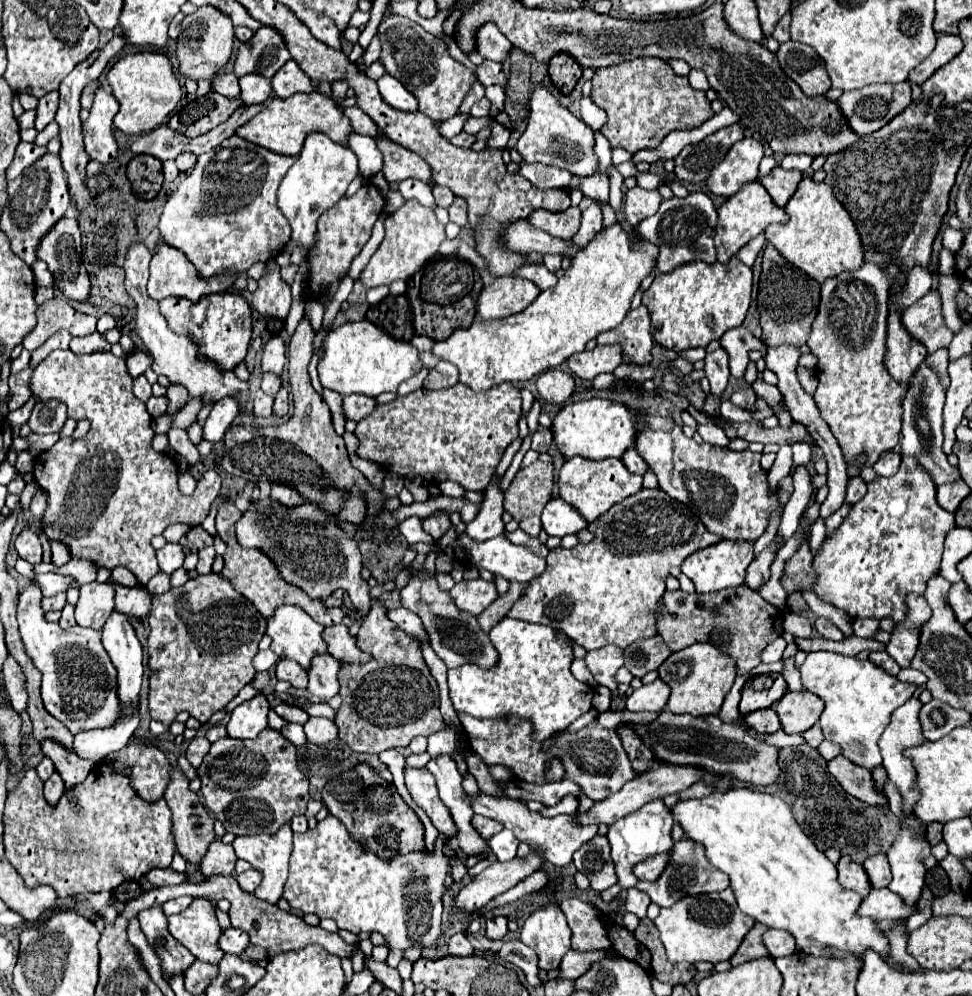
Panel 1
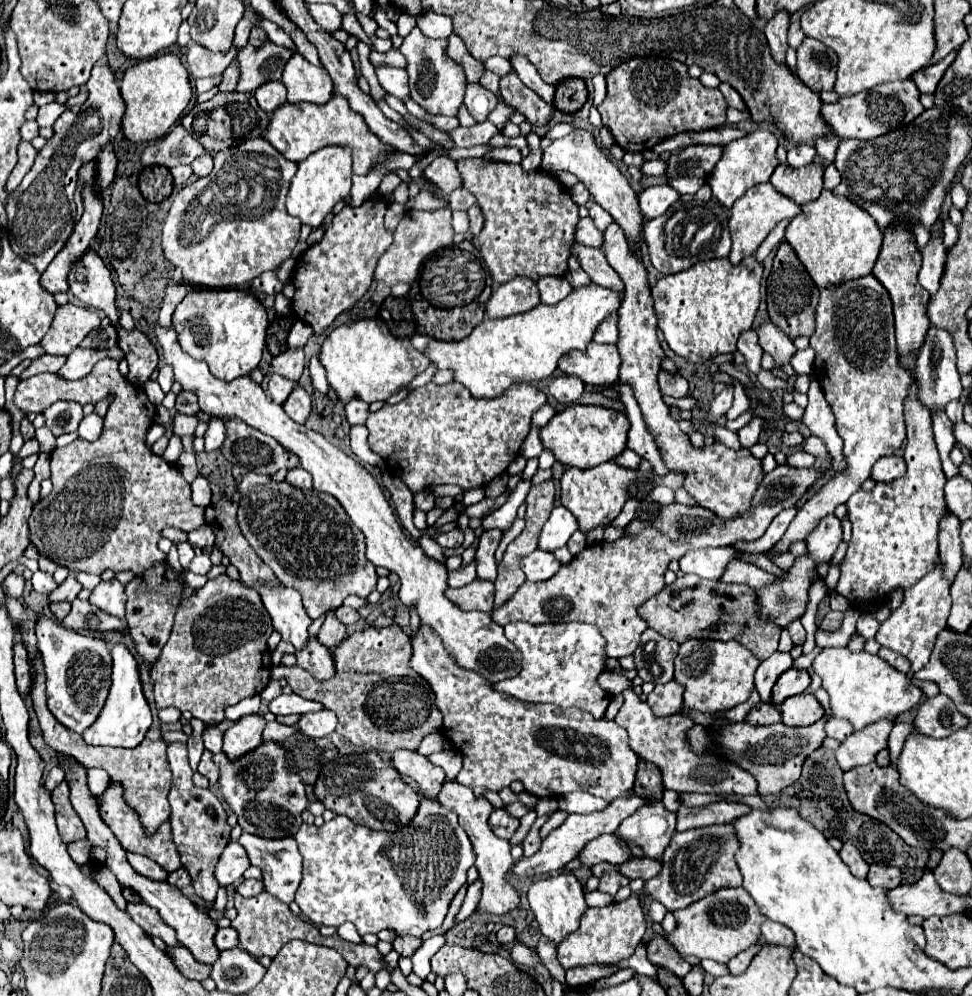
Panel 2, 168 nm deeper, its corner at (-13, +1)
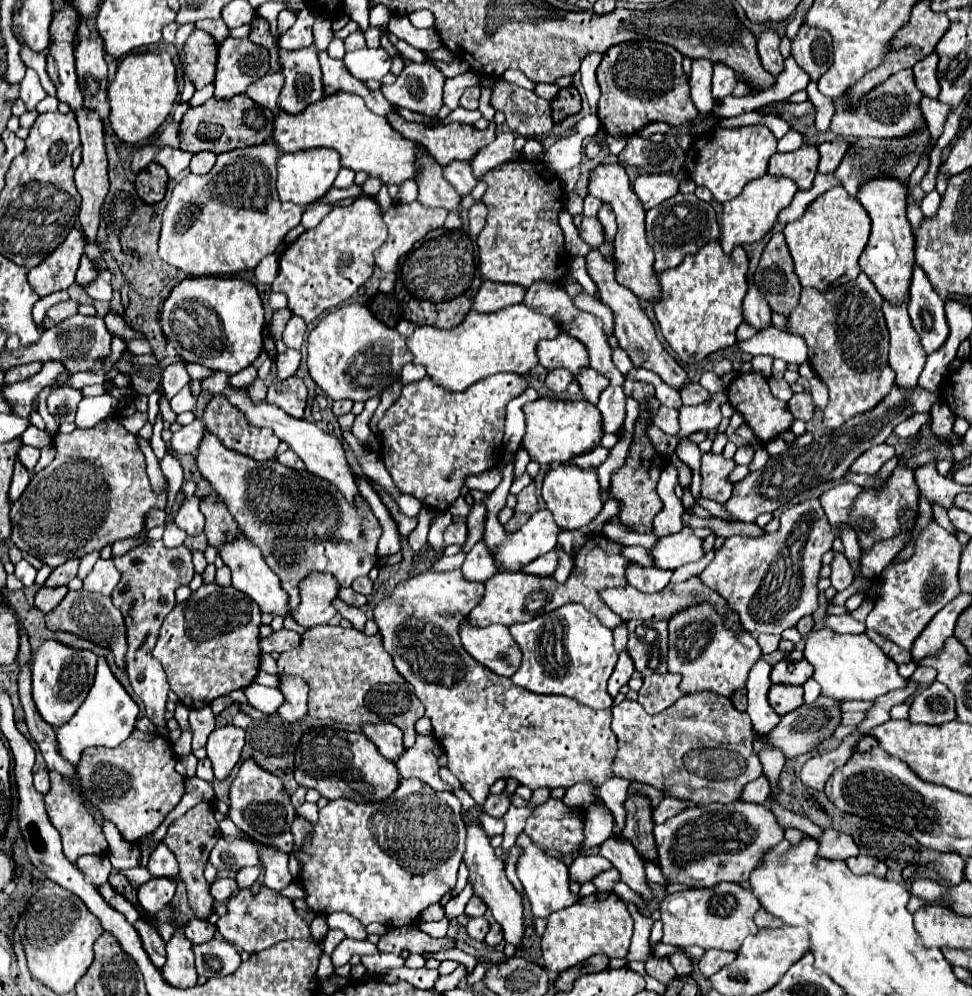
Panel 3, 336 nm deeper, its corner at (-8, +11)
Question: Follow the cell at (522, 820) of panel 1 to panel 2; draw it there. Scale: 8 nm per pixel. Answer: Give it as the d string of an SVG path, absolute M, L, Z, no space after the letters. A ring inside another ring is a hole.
M603 834L599 838L595 838L593 842L589 842L585 846L585 850L577 856L583 866L595 866L597 862L609 862L609 864L623 864L629 862L633 856L617 842L615 836L611 834Z

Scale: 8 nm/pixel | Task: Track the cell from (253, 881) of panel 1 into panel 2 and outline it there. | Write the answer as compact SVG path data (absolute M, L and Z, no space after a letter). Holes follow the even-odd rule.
M243 880L243 882L239 882L239 886L237 886L237 892L239 892L241 896L245 896L245 898L259 894L261 890L263 890L263 882L259 882L259 880Z

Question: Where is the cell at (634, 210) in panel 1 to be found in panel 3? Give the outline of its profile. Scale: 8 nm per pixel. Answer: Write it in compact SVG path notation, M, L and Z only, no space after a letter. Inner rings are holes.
M644 174L634 182L634 194L646 210L672 198L678 192L678 180L672 174Z

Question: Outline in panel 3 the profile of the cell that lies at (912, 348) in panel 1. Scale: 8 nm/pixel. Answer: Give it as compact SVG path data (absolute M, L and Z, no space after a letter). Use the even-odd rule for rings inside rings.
M872 180L860 188L858 202L872 220L870 240L860 256L860 268L890 304L908 304L914 268L914 234L906 216L906 186L896 180Z

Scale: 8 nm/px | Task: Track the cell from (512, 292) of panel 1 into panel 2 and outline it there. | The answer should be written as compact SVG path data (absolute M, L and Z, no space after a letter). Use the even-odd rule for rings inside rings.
M513 278L513 282L501 284L487 302L489 318L507 318L533 310L539 304L537 284L529 278Z

